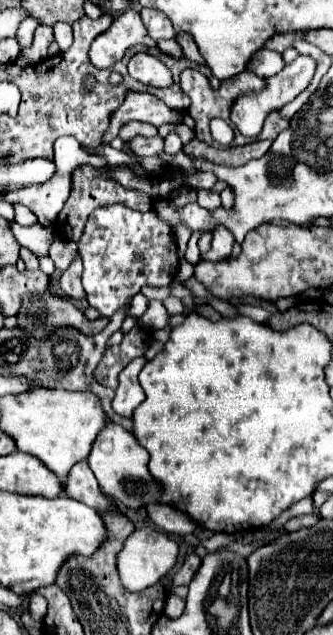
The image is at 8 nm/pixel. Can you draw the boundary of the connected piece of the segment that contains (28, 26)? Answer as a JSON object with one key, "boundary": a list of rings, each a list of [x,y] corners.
{"boundary":[[[27,17],[27,19],[21,23],[21,27],[19,27],[19,31],[17,31],[17,39],[19,39],[19,43],[21,43],[21,49],[25,49],[25,47],[31,45],[33,31],[37,29],[37,25],[39,25],[39,19],[31,19],[31,17]]]}

